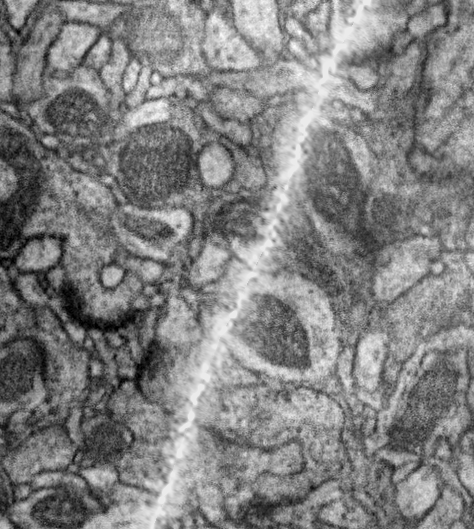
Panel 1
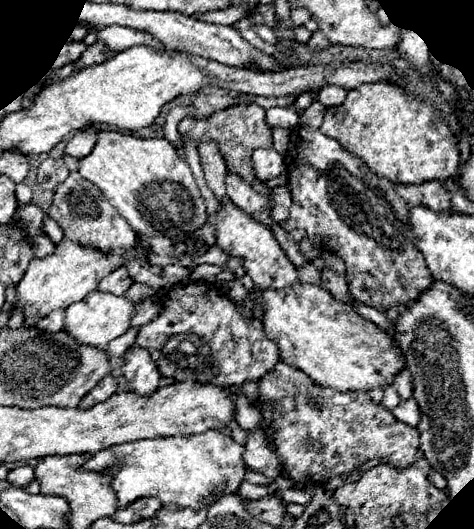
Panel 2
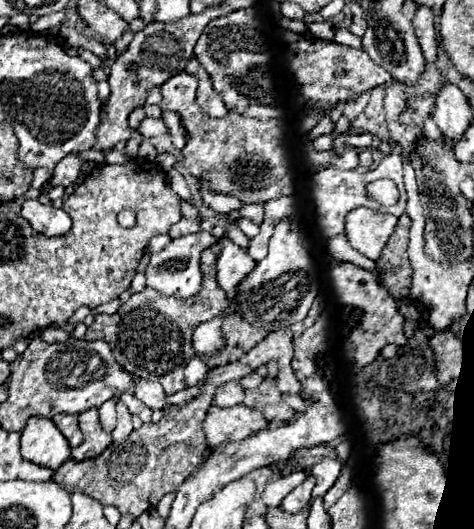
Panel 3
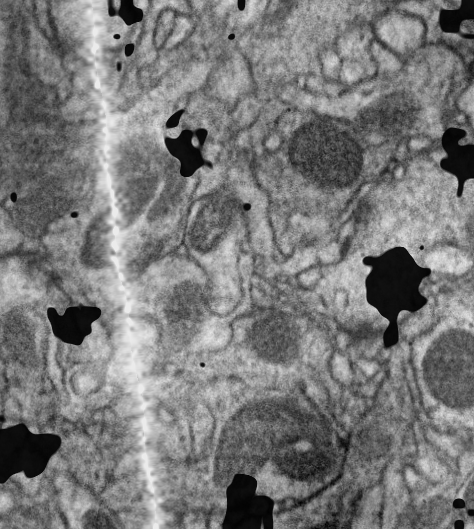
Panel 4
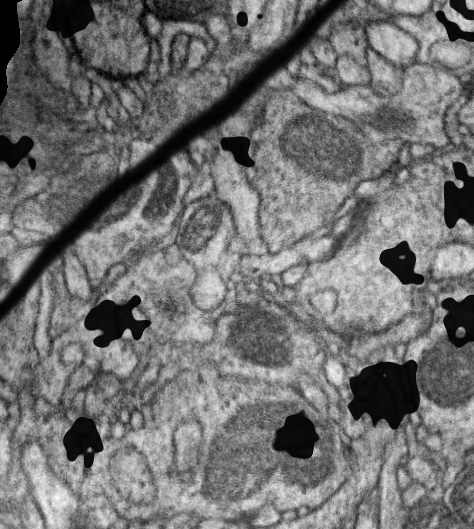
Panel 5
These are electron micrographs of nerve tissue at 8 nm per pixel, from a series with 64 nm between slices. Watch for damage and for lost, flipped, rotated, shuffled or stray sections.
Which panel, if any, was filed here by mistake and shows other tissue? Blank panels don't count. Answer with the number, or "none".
2

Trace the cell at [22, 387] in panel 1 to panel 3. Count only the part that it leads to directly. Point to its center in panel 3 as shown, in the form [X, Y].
[50, 95]

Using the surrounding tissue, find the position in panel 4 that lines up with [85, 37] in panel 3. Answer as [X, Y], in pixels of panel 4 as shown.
[444, 443]

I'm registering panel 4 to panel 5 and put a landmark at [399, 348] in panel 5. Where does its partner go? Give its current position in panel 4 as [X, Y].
[404, 347]

